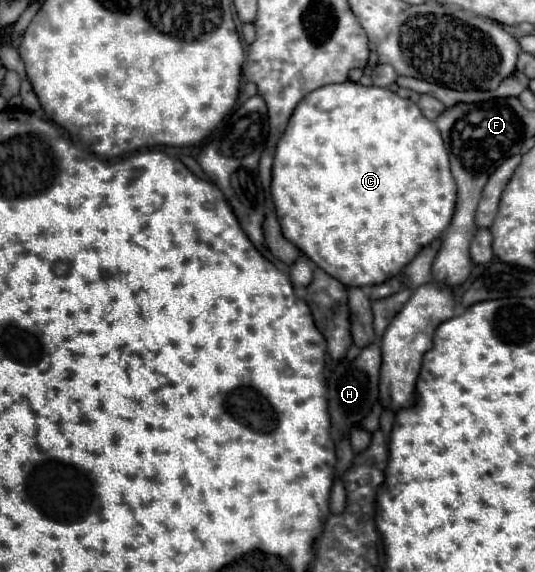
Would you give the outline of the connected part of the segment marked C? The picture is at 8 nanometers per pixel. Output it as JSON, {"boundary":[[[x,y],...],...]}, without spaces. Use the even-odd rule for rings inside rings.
{"boundary":[[[345,81],[339,85],[325,85],[309,93],[293,111],[285,133],[281,135],[275,159],[273,159],[273,183],[271,183],[271,197],[277,209],[277,217],[283,229],[283,235],[299,247],[317,267],[327,271],[331,277],[341,281],[347,287],[365,287],[365,285],[379,285],[403,271],[403,267],[433,239],[437,239],[449,225],[453,211],[455,211],[455,195],[457,185],[453,181],[451,169],[449,169],[449,155],[445,149],[445,143],[441,139],[441,133],[433,121],[429,121],[421,109],[409,101],[401,99],[397,93],[383,89],[383,87],[365,87],[358,82]]]}

